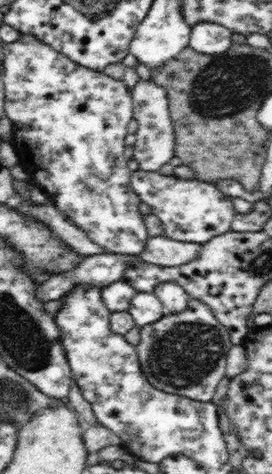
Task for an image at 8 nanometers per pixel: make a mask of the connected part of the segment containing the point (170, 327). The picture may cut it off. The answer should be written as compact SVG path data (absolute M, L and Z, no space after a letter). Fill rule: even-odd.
M190 299L183 311L166 314L149 325L140 328L140 341L136 346L140 368L152 387L166 393L187 397L195 401L209 402L215 395L217 385L226 377L227 353L234 347L229 332L222 327L211 310L198 299Z

